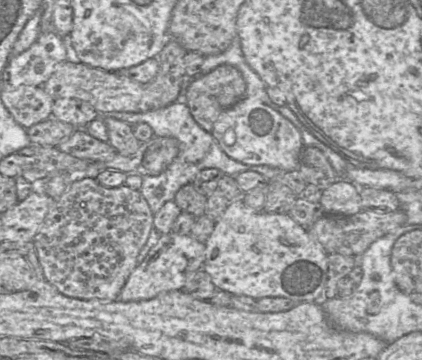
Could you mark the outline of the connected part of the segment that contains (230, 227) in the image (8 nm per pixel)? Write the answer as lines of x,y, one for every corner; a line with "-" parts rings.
242,197
229,202
221,218
215,222
214,231
205,242
205,261
203,270
207,272
217,290
229,292
232,295
245,295
256,300
264,297
283,297
298,302
320,302
328,278
328,254
308,232
287,213
266,213
265,211
252,211
243,202

